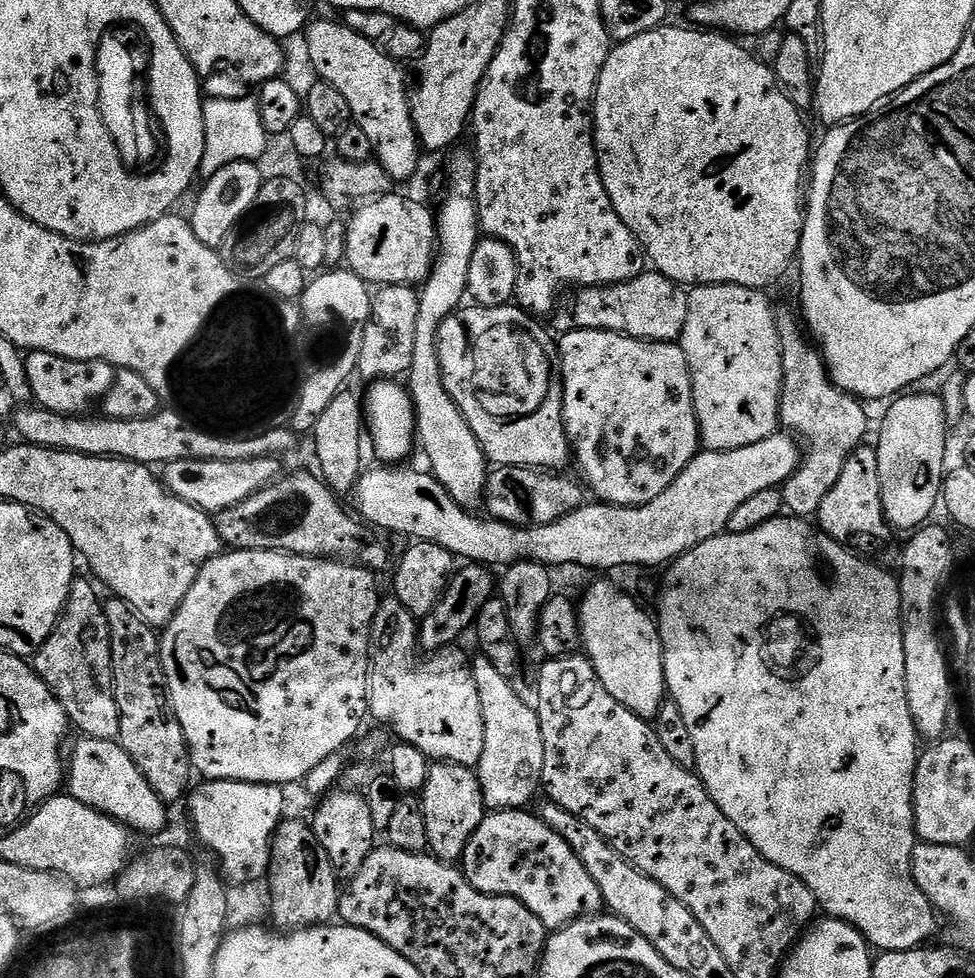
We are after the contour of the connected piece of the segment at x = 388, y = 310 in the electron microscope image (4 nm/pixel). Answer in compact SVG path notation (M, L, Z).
M385 284L373 295L372 313L363 328L362 350L356 363L359 379L396 380L408 373L410 362L414 362L414 334L418 330L419 313L420 292L415 287Z

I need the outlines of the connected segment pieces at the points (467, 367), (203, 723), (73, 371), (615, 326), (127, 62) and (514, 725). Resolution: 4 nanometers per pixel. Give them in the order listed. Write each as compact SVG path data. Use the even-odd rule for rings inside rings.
M511 303L504 304L500 308L482 308L477 306L464 306L455 312L451 312L442 322L438 330L436 345L438 346L438 362L442 366L442 378L446 382L446 390L450 390L450 398L462 410L470 430L478 438L484 455L493 465L506 468L534 468L537 470L564 470L573 459L572 445L568 442L568 435L564 429L564 379L560 377L560 362L558 359L558 344L552 336L543 328L537 317L527 313L519 306Z
M261 548L224 550L221 551L220 555L215 556L212 560L208 560L206 566L202 566L202 570L198 574L194 586L190 586L190 594L186 594L182 606L176 611L176 617L168 623L167 628L163 629L162 635L160 636L160 653L162 654L164 677L168 683L168 700L172 703L174 714L182 726L182 734L186 738L186 746L188 747L188 757L192 760L193 769L195 769L199 775L201 772L201 777L203 777L205 781L233 780L234 782L252 784L274 784L279 786L287 786L286 784L299 785L306 777L308 777L310 770L314 770L314 766L318 766L318 762L326 762L326 758L337 755L341 750L344 750L340 748L346 747L348 743L351 745L353 741L361 735L360 727L364 724L364 716L366 720L366 717L369 715L368 679L369 655L371 650L371 622L375 614L378 613L378 608L382 599L382 592L379 592L379 590L376 589L376 580L377 577L369 572L367 568L359 567L352 562L341 562L336 558L293 556L291 552L271 552L270 550L262 550Z
M29 351L24 357L32 400L48 412L79 417L99 405L116 381L117 369L104 360L67 360L58 354Z
M645 270L625 284L582 288L575 296L576 301L572 304L573 329L597 328L603 332L617 332L639 340L670 344L679 341L686 326L688 292L655 270Z
M132 26L109 28L102 34L96 47L96 81L100 95L100 113L106 130L110 130L110 138L114 138L114 146L118 150L121 162L129 170L144 170L155 165L162 152L158 128L154 123L154 109L148 95L149 63L149 49L138 35L137 29Z
M487 655L471 661L474 686L478 686L478 702L482 702L482 726L484 745L478 765L480 785L484 791L484 803L492 810L524 810L542 788L544 769L544 743L542 726L531 703L528 704L515 692L513 681L502 678L494 670Z

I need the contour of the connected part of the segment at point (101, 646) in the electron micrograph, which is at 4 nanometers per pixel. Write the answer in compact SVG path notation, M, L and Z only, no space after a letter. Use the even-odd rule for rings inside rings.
M88 580L72 581L64 612L50 638L37 650L34 667L56 695L56 701L64 707L75 731L77 728L87 738L119 741L120 715L112 689L110 630L102 596L96 593L97 585Z

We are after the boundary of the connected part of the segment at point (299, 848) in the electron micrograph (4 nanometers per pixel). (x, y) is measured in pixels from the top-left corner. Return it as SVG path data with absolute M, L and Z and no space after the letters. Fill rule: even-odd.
M284 818L277 826L272 836L267 882L272 891L270 916L272 912L272 920L277 924L273 925L277 929L299 932L301 928L318 928L327 925L337 915L342 888L330 858L326 858L307 819Z

